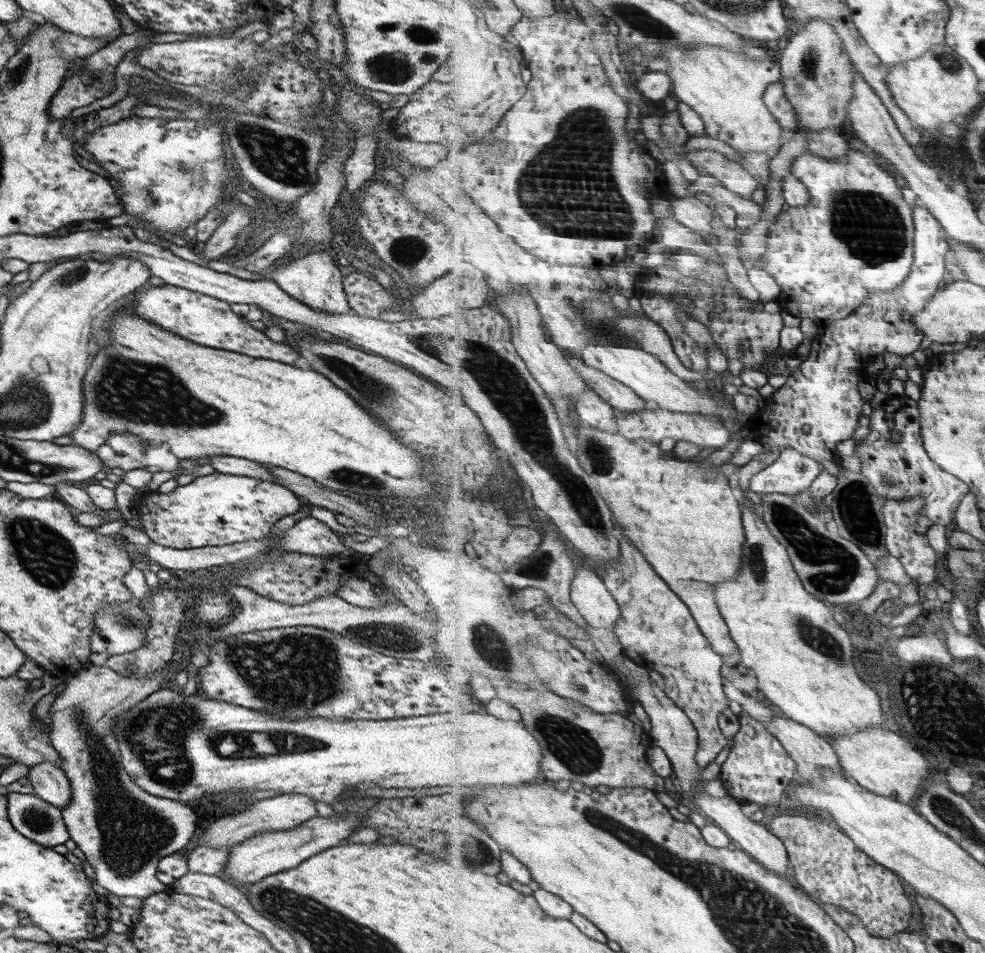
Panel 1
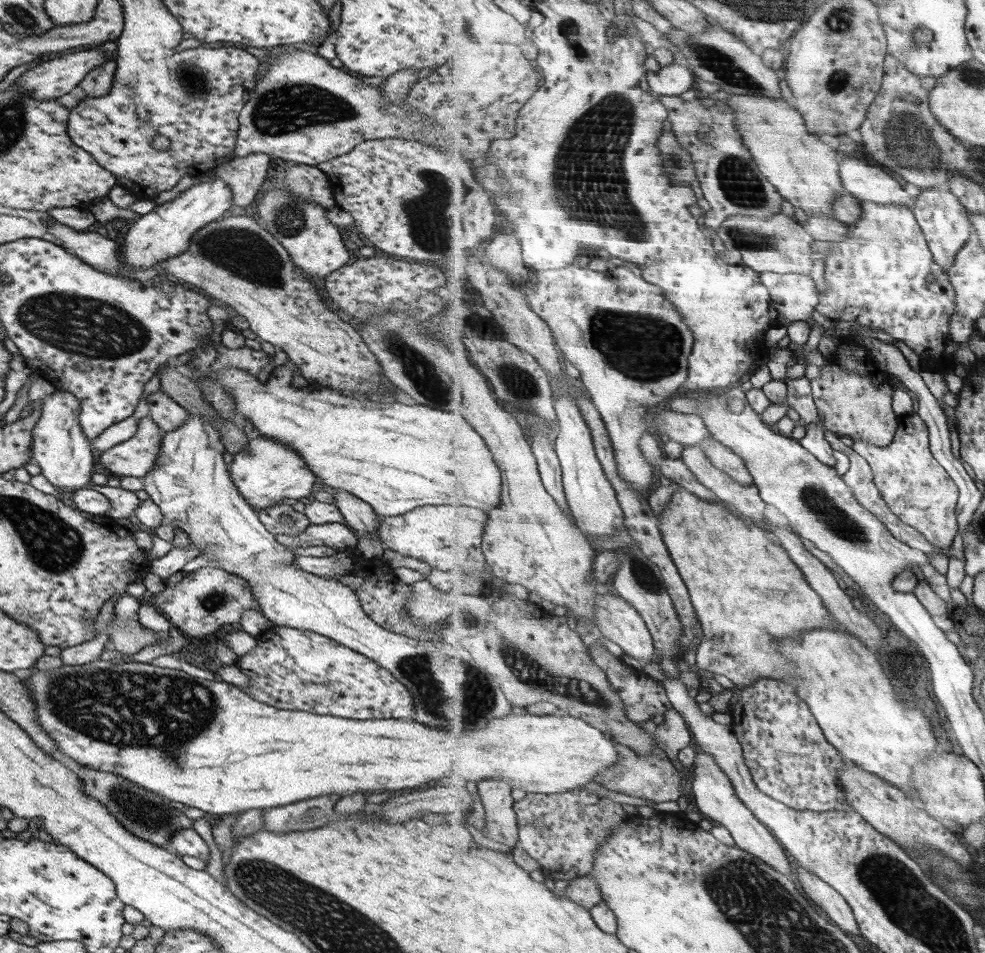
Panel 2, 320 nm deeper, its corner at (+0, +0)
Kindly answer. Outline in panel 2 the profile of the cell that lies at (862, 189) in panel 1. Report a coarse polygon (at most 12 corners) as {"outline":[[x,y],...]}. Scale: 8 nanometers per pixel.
{"outline":[[861,200],[819,313],[939,364],[950,274],[905,204]]}

